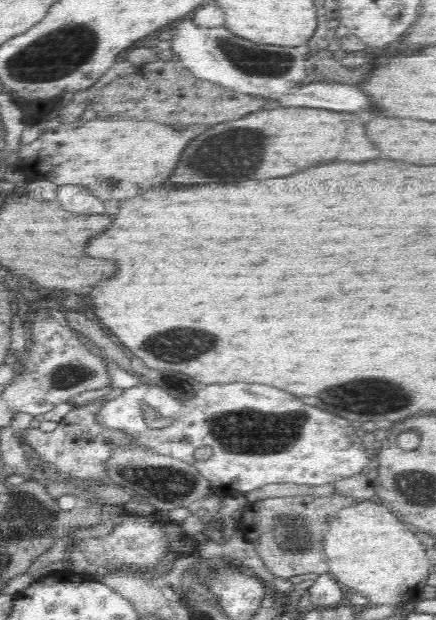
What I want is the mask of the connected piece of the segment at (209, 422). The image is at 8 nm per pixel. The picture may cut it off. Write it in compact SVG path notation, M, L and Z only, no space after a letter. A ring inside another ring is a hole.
M145 379L145 382L141 385L137 385L134 388L124 389L119 398L105 402L101 411L98 413L97 421L98 424L107 426L113 430L121 430L122 432L133 436L142 444L142 446L149 448L154 453L169 456L171 458L177 458L178 460L191 464L194 468L197 468L199 472L201 472L201 475L204 478L207 478L207 480L211 482L212 488L216 493L224 494L225 496L238 493L244 495L246 492L251 492L251 490L255 490L255 488L259 488L264 484L271 484L272 482L275 484L280 482L292 482L295 484L306 484L310 488L314 488L320 484L328 482L334 483L342 478L359 474L365 467L368 466L368 463L371 460L371 454L369 454L370 451L363 446L363 443L359 438L360 434L357 434L357 432L360 431L355 430L355 428L351 426L351 422L347 422L347 420L343 420L343 418L339 418L339 416L334 416L329 412L325 412L325 410L321 410L321 408L309 406L309 404L303 404L297 396L293 396L293 394L289 394L289 392L285 392L285 390L279 390L279 388L275 388L275 386L269 386L267 384L247 383L245 381L233 381L232 383L227 384L213 383L208 384L206 391L204 392L197 394L191 393L182 400L177 400L177 398L174 398L172 395L169 396L169 394L167 394L164 390L161 390L159 386L155 386L155 382L153 382L153 380ZM149 409L157 412L161 418L168 418L173 422L171 422L169 426L165 426L165 428L151 428L151 426L149 426L151 422L147 422ZM208 446L211 446L211 450L213 452L210 457L195 457L196 450L202 450Z

